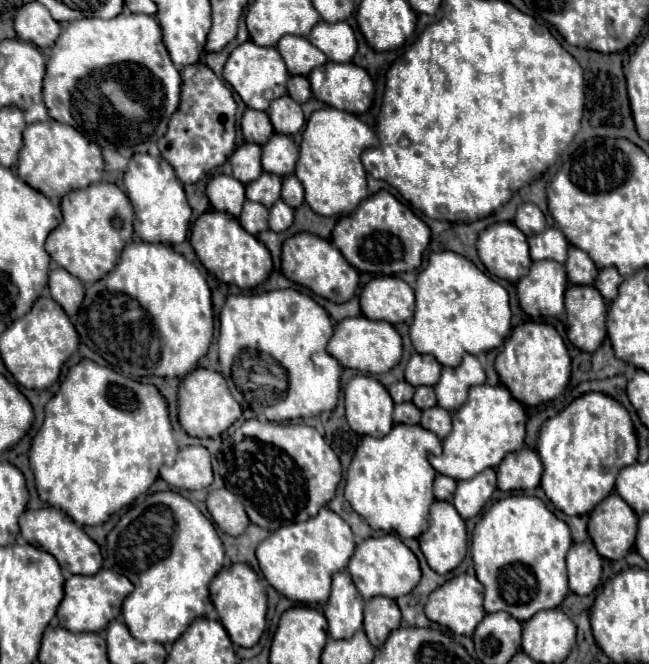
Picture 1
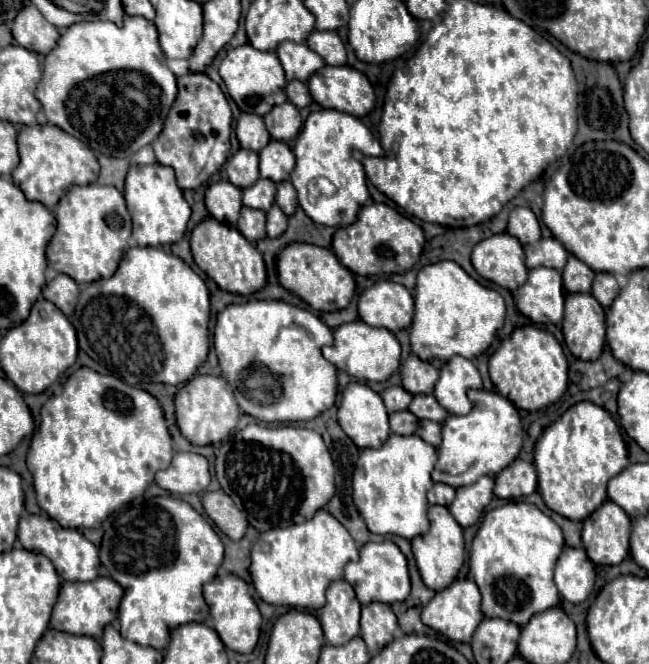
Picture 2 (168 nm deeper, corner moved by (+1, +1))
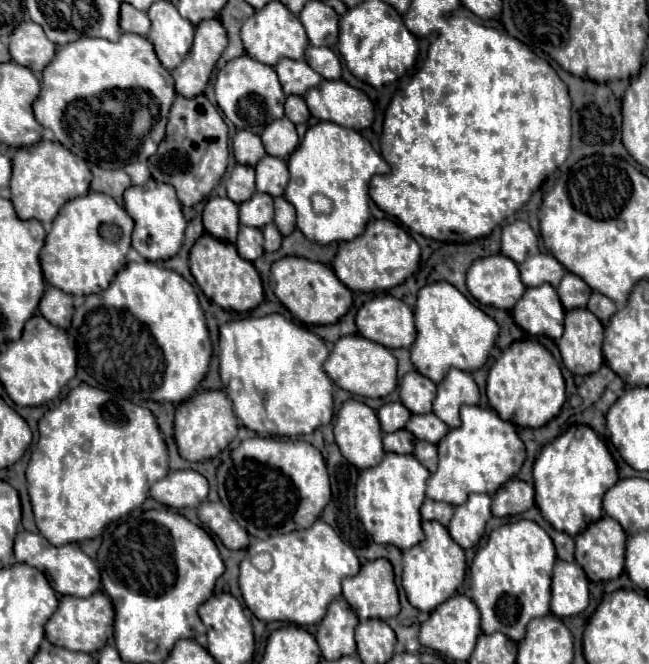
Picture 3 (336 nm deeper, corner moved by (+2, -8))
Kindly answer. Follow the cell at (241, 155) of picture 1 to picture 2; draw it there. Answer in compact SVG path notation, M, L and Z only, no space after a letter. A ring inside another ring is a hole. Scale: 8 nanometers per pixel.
M239 149L235 155L229 157L225 169L227 169L229 181L239 189L245 189L259 179L259 157L255 151Z

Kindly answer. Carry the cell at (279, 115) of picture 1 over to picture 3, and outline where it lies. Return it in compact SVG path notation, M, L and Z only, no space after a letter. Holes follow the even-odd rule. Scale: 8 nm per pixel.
M284 116L280 120L274 120L264 132L262 132L262 144L270 156L286 160L288 154L294 152L298 146L298 134L296 126Z

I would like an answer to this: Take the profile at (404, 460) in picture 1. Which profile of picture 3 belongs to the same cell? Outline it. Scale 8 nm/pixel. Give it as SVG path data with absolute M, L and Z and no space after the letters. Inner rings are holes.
M386 454L384 460L360 472L356 484L356 512L366 532L376 544L392 544L408 550L424 540L420 526L420 506L426 498L426 480L430 472L412 454Z

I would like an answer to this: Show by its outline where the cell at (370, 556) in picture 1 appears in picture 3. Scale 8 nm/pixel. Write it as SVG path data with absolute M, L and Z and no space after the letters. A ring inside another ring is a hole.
M384 558L364 562L356 576L344 578L342 596L360 620L388 620L400 612L392 564Z

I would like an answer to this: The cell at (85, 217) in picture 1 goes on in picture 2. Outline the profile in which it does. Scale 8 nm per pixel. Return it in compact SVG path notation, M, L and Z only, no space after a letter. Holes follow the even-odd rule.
M89 183L85 187L71 187L71 191L67 191L67 195L63 195L63 199L59 201L55 217L57 217L57 231L47 245L49 265L57 273L65 273L71 279L75 279L79 285L93 283L97 279L109 279L117 271L119 259L123 257L131 235L131 217L125 207L123 193L117 191L115 187L99 185L99 183Z

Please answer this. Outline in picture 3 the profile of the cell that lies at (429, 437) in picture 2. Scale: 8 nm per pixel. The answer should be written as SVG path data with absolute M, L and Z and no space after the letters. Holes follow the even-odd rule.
M416 442L414 456L416 456L416 460L424 468L428 468L430 472L434 472L434 468L438 464L438 452L436 452L436 446L434 444L430 444L430 442Z

